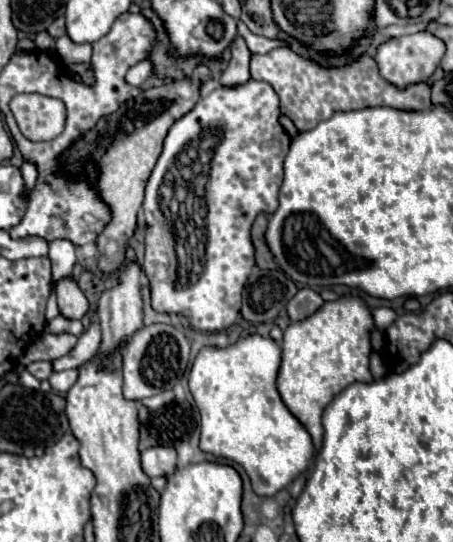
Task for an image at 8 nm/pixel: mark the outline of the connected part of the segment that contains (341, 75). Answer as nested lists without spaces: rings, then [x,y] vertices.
[[[272,49],[264,55],[252,55],[250,59],[252,79],[266,81],[272,85],[280,97],[280,111],[292,119],[300,133],[314,129],[320,121],[330,119],[336,111],[352,111],[364,107],[394,107],[402,111],[428,111],[430,103],[430,85],[412,83],[408,87],[396,87],[380,77],[378,65],[372,57],[362,55],[340,67],[324,67],[318,61],[294,53],[292,49]]]

